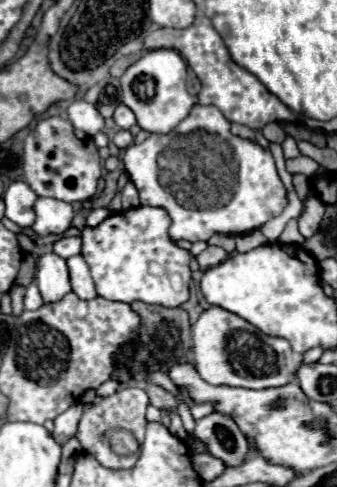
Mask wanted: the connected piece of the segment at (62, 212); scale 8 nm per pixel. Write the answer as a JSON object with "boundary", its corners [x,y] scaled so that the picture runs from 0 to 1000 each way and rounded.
{"boundary":[[[113,407],[101,419],[101,435],[107,435],[107,452],[95,460],[95,472],[113,485],[184,480],[190,472],[208,468],[220,444],[214,423],[166,407]]]}

